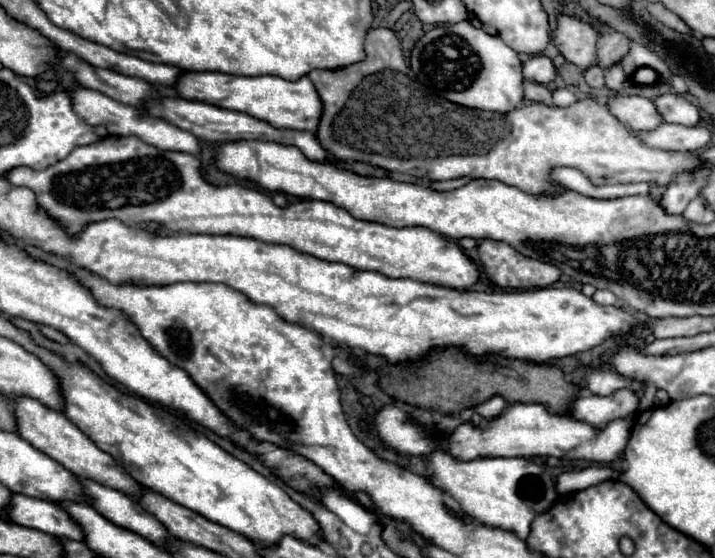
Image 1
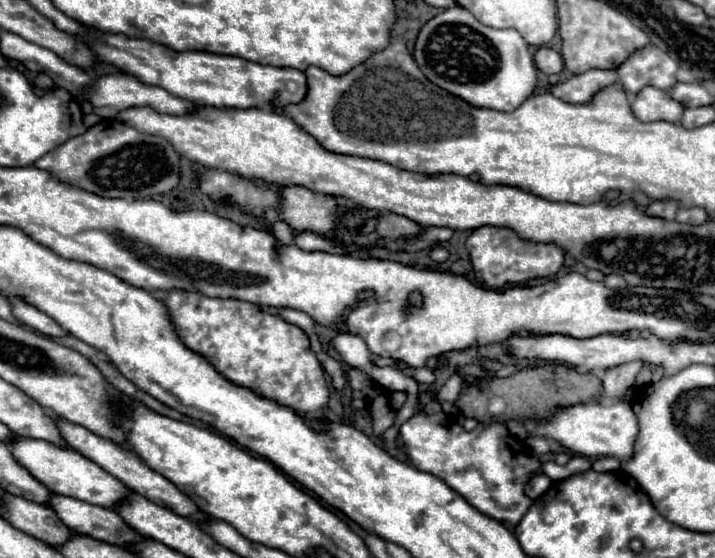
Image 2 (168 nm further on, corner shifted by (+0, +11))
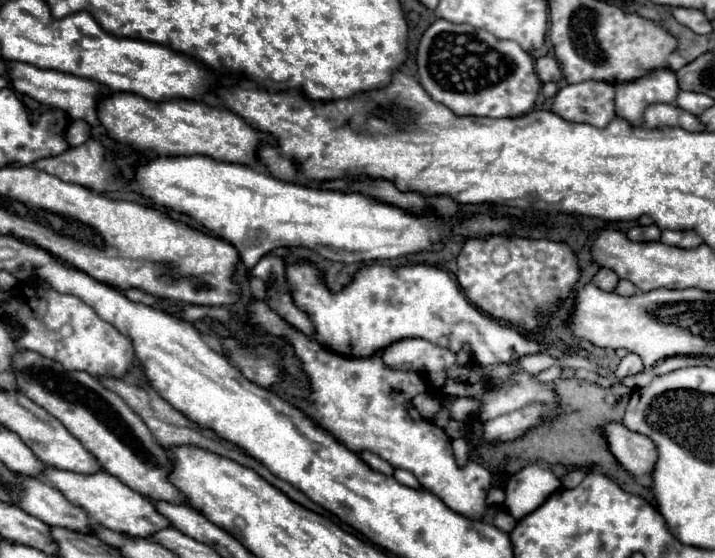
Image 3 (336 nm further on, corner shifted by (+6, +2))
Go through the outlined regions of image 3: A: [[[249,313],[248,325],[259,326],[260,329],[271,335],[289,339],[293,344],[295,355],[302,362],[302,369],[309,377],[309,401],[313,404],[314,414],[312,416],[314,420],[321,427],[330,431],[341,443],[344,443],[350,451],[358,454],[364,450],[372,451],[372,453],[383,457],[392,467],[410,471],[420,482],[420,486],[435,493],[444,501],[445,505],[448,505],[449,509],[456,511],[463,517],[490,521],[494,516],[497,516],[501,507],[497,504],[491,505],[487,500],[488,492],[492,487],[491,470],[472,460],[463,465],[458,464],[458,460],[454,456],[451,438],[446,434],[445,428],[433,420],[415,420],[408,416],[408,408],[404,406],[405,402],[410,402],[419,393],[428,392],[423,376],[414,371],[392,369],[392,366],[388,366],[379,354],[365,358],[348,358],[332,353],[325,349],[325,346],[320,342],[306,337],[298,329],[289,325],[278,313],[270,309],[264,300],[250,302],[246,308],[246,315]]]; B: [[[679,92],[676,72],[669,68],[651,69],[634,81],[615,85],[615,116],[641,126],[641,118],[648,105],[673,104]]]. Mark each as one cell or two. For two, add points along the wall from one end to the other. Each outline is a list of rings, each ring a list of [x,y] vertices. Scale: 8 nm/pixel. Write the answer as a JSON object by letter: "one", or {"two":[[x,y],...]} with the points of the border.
{"A":"one","B":"one"}

